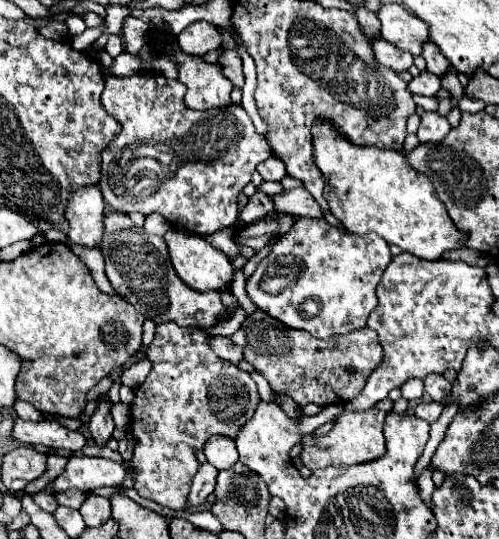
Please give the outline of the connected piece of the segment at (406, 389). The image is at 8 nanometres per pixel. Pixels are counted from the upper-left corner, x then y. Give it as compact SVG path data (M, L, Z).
M407 379L401 385L401 395L405 399L419 399L423 395L423 381L421 379Z

